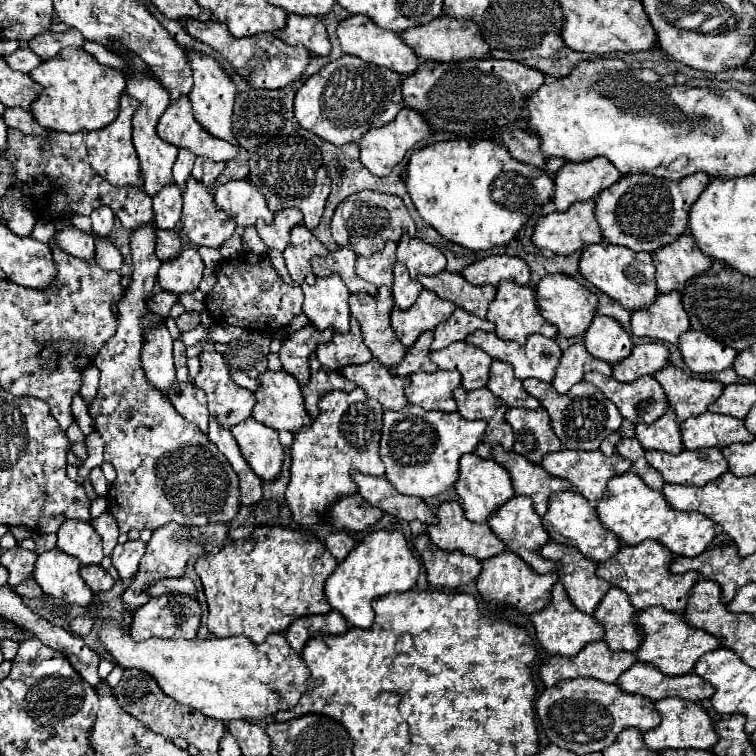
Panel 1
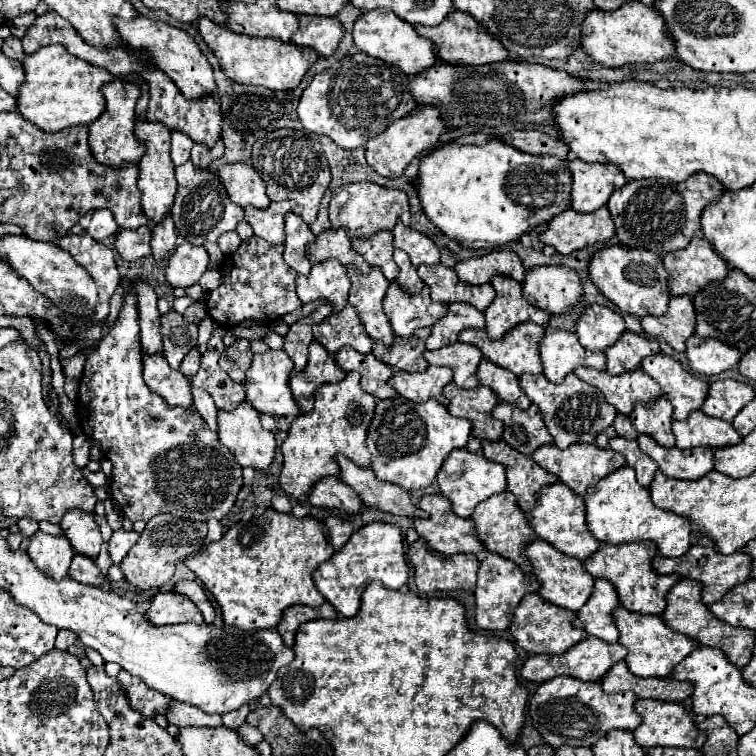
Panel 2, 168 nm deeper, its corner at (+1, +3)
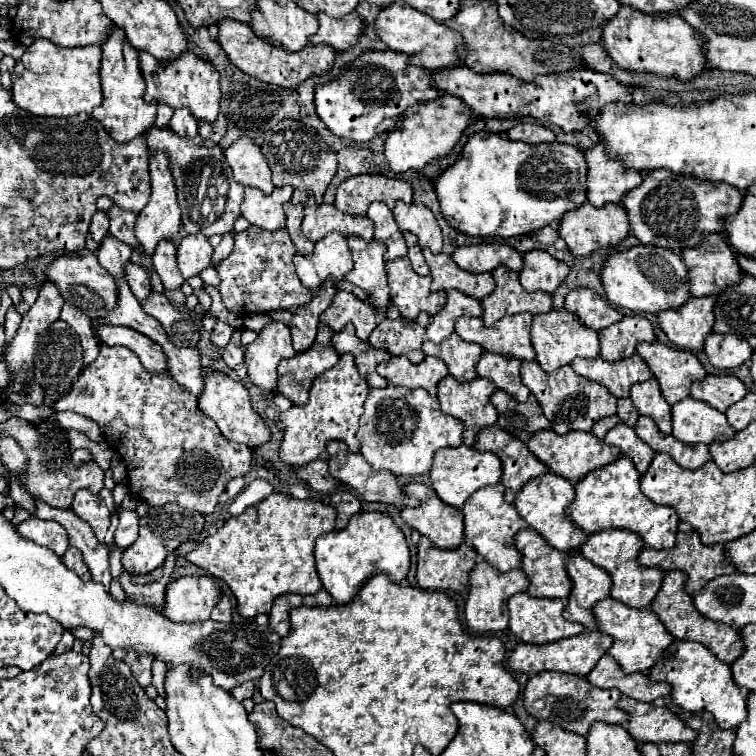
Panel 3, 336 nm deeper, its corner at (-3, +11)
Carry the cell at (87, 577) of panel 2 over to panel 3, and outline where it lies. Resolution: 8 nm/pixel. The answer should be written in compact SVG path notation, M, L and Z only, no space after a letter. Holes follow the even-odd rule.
M68 548L66 554L62 556L62 562L64 562L64 566L66 566L68 570L74 570L84 582L90 580L90 572L88 572L88 568L86 568L82 556L80 556L80 550L76 550L76 548Z

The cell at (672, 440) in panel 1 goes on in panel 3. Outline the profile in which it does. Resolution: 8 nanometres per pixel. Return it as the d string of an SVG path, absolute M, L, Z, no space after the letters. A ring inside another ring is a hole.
M654 378L646 380L646 382L632 384L630 398L632 398L636 410L644 416L650 416L656 422L656 426L660 428L662 434L670 434L670 430L672 430L670 406L664 400L664 396L658 388L658 382Z

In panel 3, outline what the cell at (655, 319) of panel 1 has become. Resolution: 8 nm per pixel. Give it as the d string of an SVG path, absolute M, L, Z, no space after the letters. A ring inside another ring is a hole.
M714 296L690 298L684 308L660 312L660 328L678 348L700 352L714 326Z

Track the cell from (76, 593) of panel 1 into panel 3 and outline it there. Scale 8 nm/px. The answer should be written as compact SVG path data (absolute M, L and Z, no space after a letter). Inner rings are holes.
M30 516L28 520L20 522L16 530L18 530L20 536L24 536L28 540L32 540L32 542L36 542L40 546L48 546L58 556L62 556L66 552L66 548L70 546L64 526L60 526L56 522L40 520L36 516Z

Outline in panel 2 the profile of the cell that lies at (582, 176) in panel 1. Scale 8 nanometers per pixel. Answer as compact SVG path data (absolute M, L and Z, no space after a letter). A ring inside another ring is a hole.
M570 160L568 168L572 172L572 208L576 212L594 212L602 208L610 194L620 188L626 178L612 164L588 164L582 160Z

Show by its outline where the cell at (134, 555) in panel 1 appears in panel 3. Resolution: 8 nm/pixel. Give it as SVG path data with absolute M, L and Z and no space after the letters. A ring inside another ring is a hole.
M120 510L120 524L116 528L116 544L128 548L138 538L138 514L134 510Z

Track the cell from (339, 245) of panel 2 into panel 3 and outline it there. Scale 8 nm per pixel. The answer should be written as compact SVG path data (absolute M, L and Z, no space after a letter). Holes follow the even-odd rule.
M310 196L308 206L304 208L302 234L312 242L318 242L328 232L342 232L344 236L356 234L364 240L374 238L374 224L368 216L354 216L336 210L332 204L316 204Z

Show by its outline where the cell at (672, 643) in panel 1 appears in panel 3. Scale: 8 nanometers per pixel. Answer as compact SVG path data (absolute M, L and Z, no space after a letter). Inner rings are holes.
M604 598L600 602L594 604L592 614L596 618L596 630L604 632L608 636L612 636L616 642L622 644L612 644L608 648L608 654L620 664L620 668L626 674L634 674L634 672L648 672L652 668L652 664L664 654L664 650L670 646L672 636L666 632L664 624L660 624L658 616L652 614L650 608L642 608L642 610L634 610L618 600L612 598Z

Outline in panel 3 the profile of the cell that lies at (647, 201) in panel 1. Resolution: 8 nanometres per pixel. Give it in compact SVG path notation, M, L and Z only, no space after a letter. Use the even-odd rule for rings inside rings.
M652 170L644 174L644 182L624 196L622 206L628 212L628 220L632 224L632 234L648 246L668 248L672 252L682 252L684 248L696 248L700 242L712 232L724 232L724 218L736 214L742 206L744 192L728 186L728 184L712 184L706 180L696 180L692 176L674 176L668 170Z

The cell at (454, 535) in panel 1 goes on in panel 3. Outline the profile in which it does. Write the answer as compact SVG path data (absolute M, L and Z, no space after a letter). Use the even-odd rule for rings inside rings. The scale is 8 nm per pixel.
M410 482L402 488L410 498L420 500L416 508L402 508L400 516L406 526L430 538L438 548L456 548L464 540L464 520L458 508L444 504L430 486Z

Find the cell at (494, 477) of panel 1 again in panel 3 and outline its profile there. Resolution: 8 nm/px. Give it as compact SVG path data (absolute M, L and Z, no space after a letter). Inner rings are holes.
M468 446L442 448L434 452L434 462L430 468L430 482L432 482L434 492L444 504L460 508L472 492L490 484L498 484L500 472L502 472L502 464L498 456L492 456L492 452L476 452L474 448L468 448Z

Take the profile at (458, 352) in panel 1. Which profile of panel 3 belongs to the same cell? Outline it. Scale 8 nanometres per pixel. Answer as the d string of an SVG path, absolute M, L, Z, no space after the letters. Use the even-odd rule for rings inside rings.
M450 334L440 344L426 340L422 344L422 352L444 360L450 376L460 382L470 382L476 378L476 364L482 356L482 348L478 344L468 344L456 334Z

